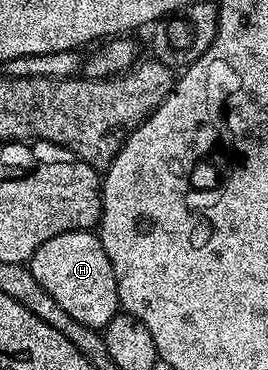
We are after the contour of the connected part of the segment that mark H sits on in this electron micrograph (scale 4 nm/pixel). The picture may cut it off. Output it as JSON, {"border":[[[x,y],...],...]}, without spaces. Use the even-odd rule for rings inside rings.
{"border":[[[93,231],[69,232],[56,238],[48,238],[40,250],[28,261],[30,273],[76,318],[76,322],[84,322],[89,328],[105,329],[106,324],[120,311],[118,303],[118,287],[112,270],[112,262],[108,262],[108,254],[104,254],[101,239]]]}

